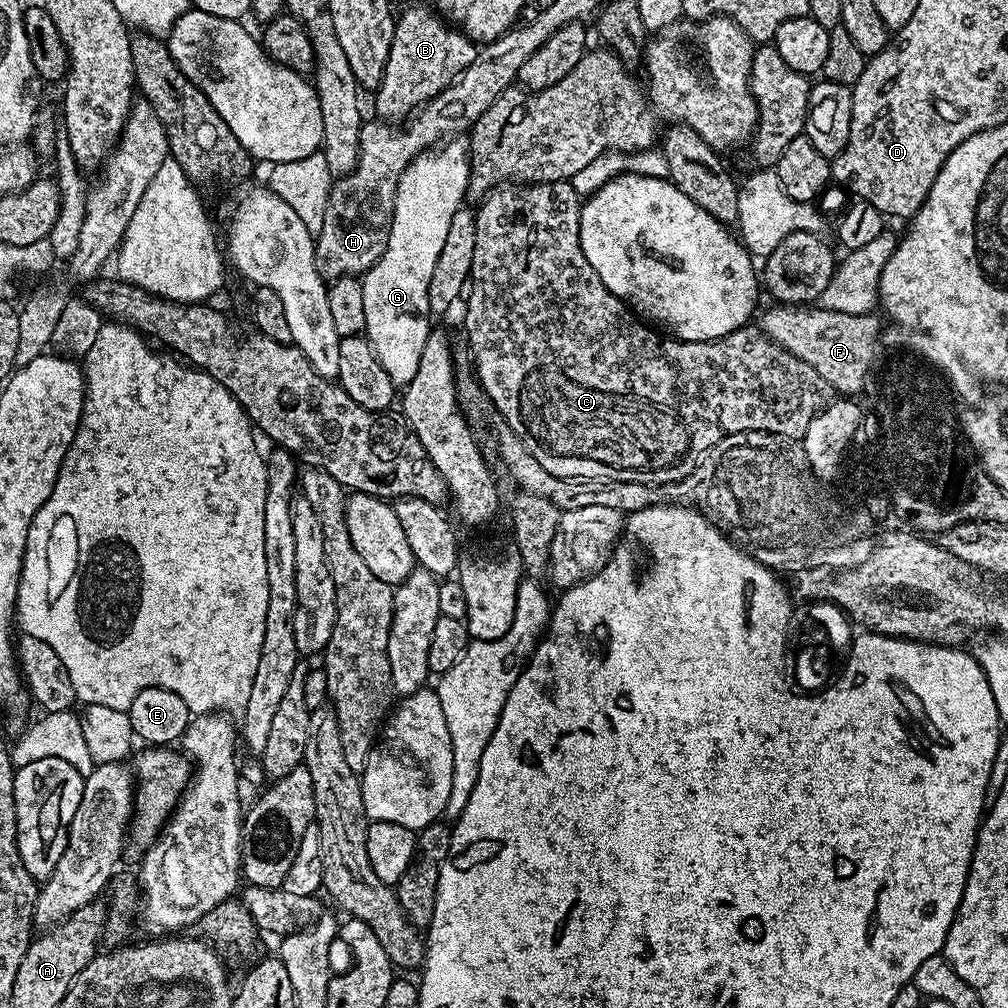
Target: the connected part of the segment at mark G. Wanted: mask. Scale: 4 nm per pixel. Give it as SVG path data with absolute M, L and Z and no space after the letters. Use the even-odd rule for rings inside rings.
M452 138L443 146L417 156L400 175L388 245L380 261L362 276L364 285L362 298L366 301L366 326L363 335L371 342L374 354L378 354L378 362L382 362L382 370L390 374L392 383L397 386L407 386L418 374L418 364L422 362L426 340L434 330L434 324L428 321L428 316L433 315L428 297L430 280L434 278L434 266L438 266L438 254L442 254L442 246L446 246L446 234L450 230L450 222L465 203L464 196L469 195L470 148L465 141L464 144L462 141L463 139L460 138Z

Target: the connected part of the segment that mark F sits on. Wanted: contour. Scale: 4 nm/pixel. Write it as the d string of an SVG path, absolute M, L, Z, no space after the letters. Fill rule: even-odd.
M772 306L758 316L758 327L778 346L790 350L802 362L814 366L828 385L840 394L856 394L864 388L868 371L880 344L879 315L838 314L819 306Z

